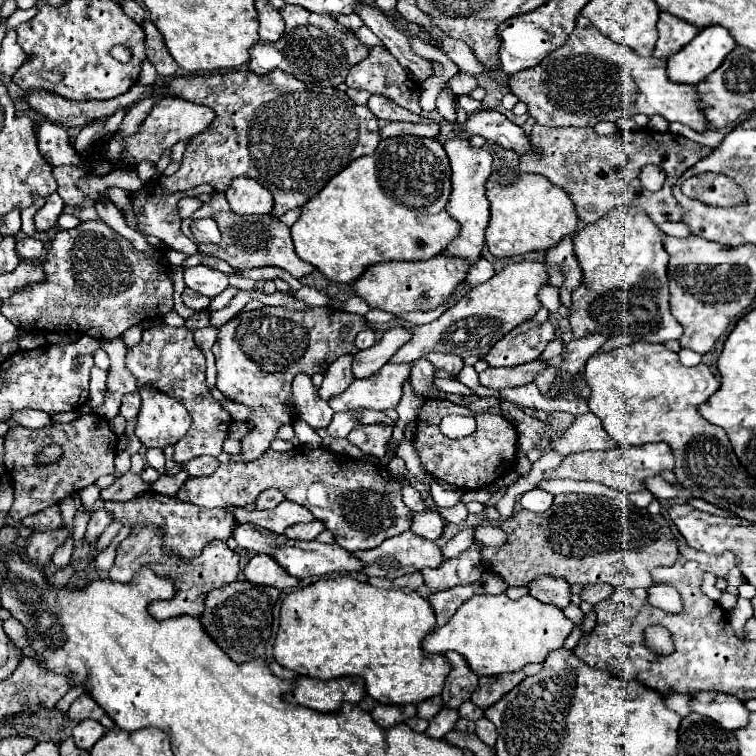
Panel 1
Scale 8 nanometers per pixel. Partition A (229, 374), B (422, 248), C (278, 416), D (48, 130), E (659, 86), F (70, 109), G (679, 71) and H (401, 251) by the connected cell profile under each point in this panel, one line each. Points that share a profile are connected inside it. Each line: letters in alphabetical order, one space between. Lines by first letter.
A C
B H
D
E
F
G

